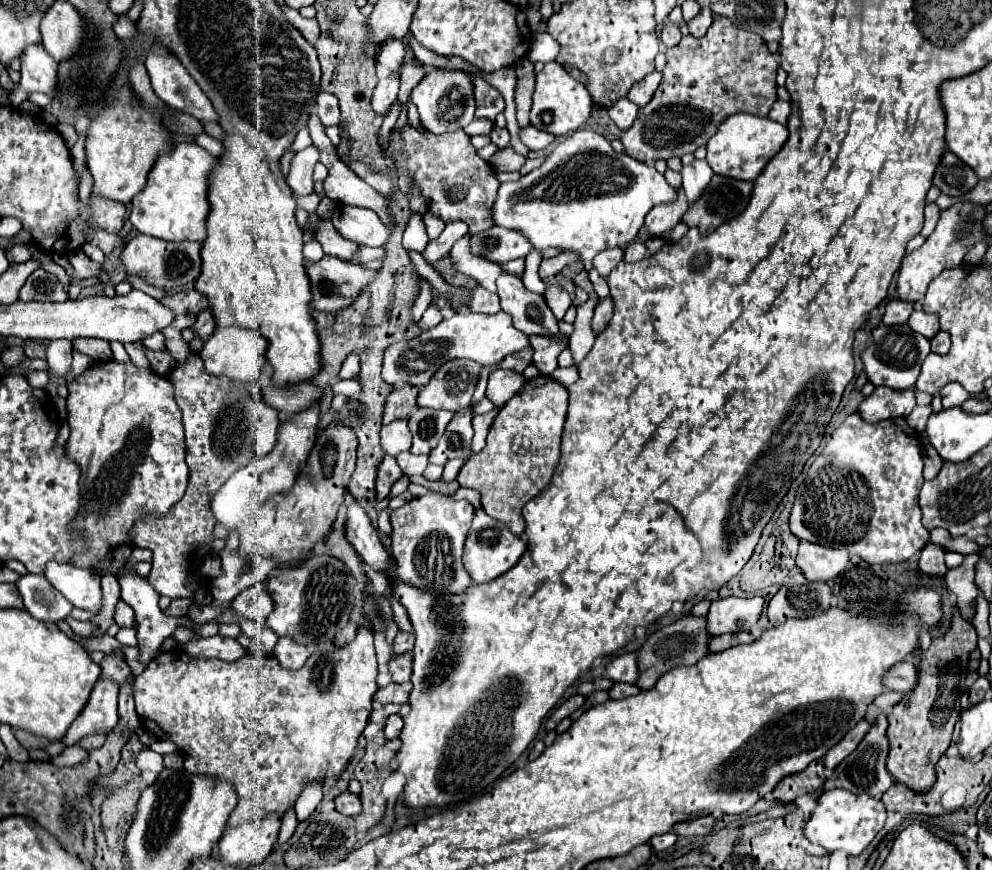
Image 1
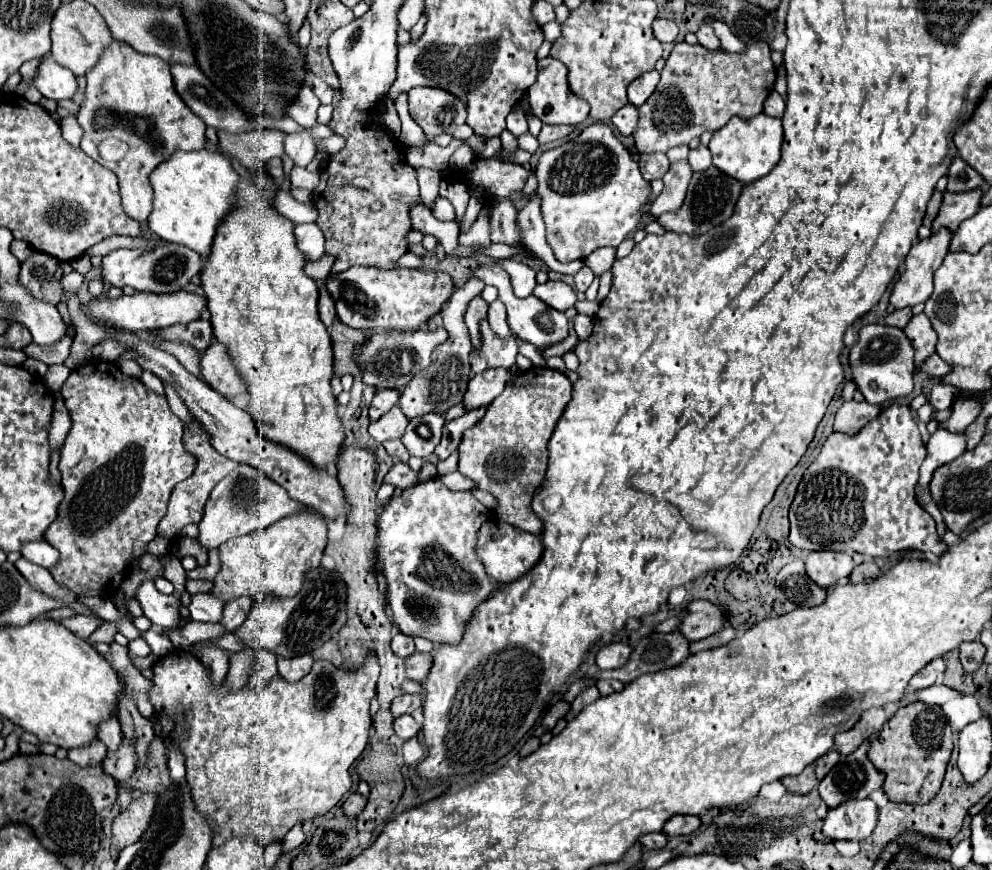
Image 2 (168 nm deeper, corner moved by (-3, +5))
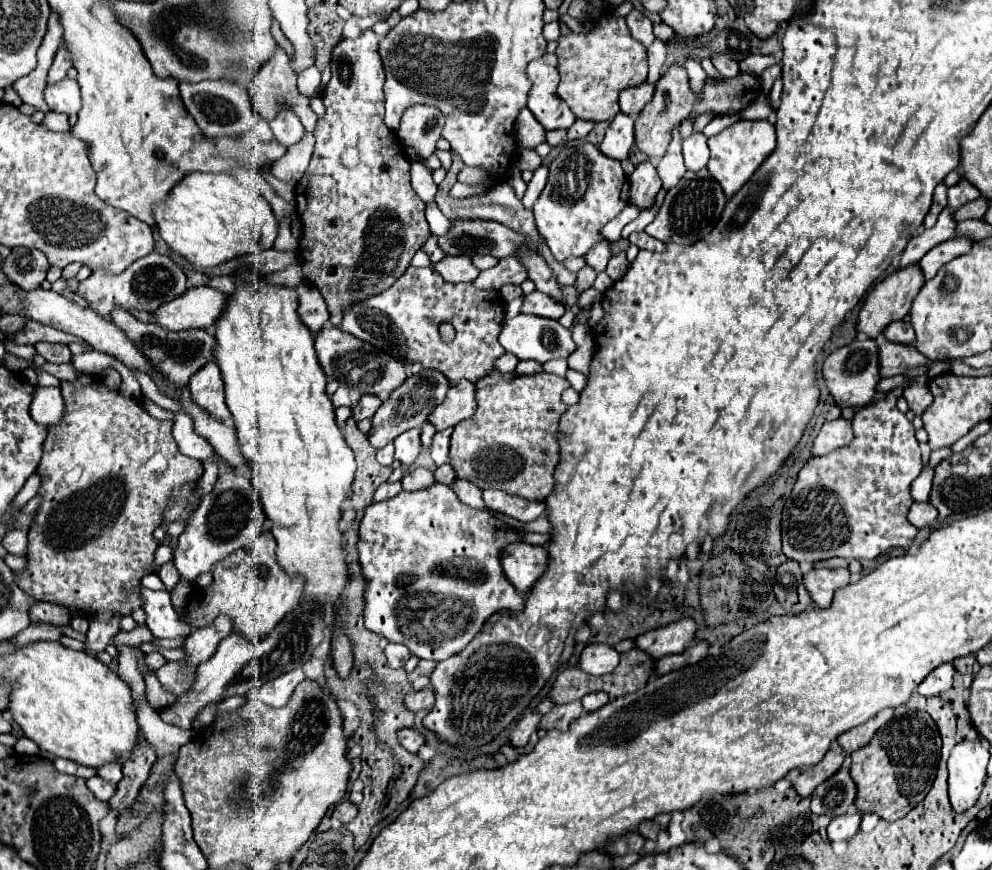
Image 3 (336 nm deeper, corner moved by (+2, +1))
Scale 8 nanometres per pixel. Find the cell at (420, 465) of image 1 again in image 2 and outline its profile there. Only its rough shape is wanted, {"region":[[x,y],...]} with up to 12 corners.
{"region":[[401,440],[383,442],[395,462],[407,462],[409,452]]}

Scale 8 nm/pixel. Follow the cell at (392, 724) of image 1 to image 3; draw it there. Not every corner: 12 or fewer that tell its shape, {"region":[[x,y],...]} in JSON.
{"region":[[414,728],[398,730],[398,742],[412,754],[424,744]]}

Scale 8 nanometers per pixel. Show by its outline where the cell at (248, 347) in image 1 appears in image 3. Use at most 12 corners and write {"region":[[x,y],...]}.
{"region":[[214,360],[188,384],[192,398],[212,416],[226,420],[224,382]]}

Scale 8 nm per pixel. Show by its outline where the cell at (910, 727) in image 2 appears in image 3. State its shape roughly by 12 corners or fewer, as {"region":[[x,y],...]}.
{"region":[[908,712],[852,754],[860,812],[904,818],[930,792],[942,736]]}

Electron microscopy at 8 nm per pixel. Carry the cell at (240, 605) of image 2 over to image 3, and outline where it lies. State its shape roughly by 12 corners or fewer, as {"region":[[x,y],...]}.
{"region":[[226,616],[194,630],[184,642],[188,658],[198,666],[216,652],[232,628]]}

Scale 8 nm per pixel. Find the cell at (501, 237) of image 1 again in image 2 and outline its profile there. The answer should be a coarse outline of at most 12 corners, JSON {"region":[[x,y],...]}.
{"region":[[533,196],[519,212],[523,244],[549,270],[575,276],[581,260],[555,260],[545,240],[541,200]]}

